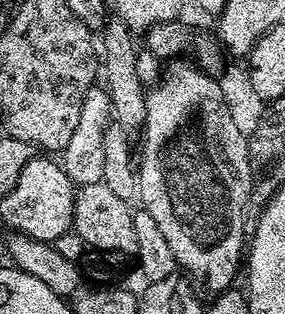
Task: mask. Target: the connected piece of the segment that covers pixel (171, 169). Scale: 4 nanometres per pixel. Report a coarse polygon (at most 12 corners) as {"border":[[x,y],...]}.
{"border":[[216,76],[145,95],[140,208],[209,295],[242,268],[248,136]]}

